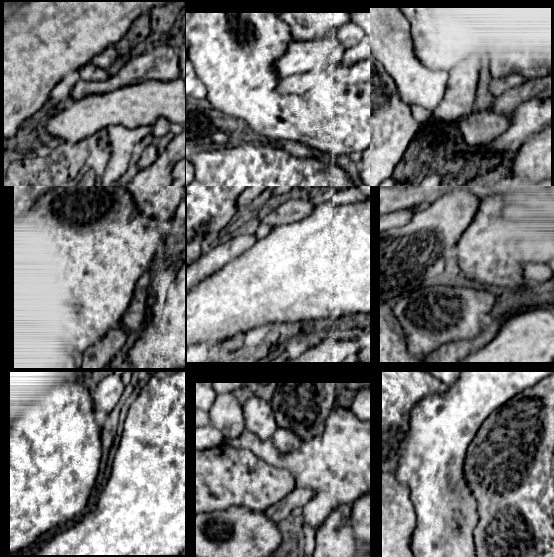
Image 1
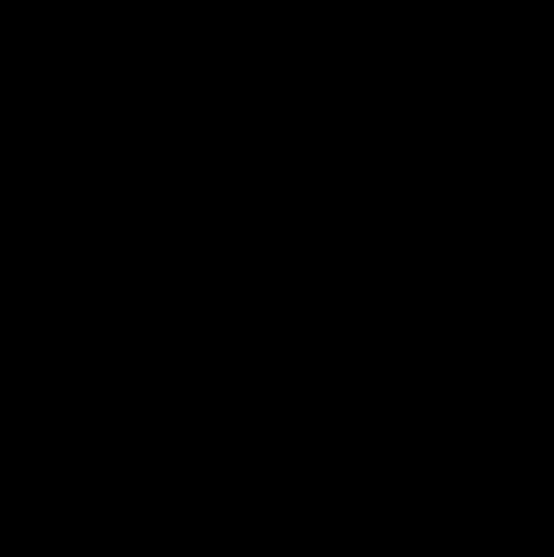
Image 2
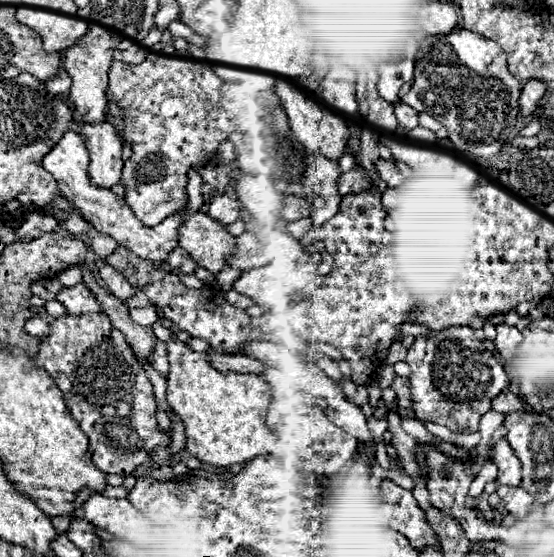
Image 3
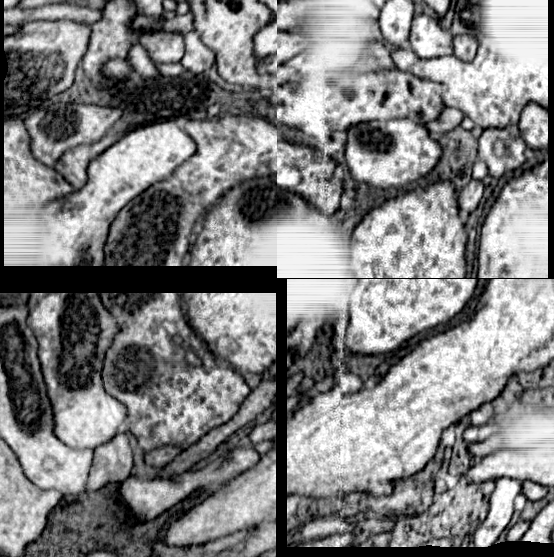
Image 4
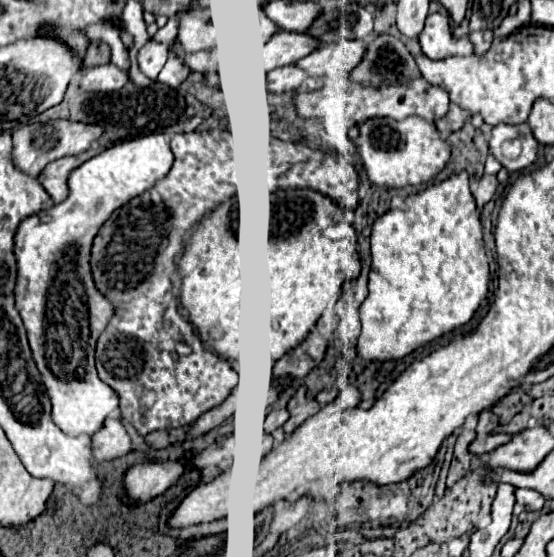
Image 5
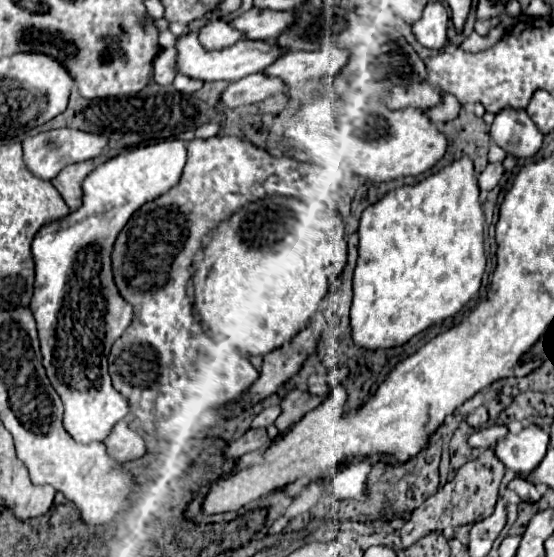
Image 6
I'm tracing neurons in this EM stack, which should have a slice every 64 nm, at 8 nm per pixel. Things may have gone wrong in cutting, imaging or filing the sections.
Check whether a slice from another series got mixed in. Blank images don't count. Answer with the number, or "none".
3

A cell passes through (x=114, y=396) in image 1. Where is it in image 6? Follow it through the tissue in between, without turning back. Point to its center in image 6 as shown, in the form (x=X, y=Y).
(x=492, y=176)

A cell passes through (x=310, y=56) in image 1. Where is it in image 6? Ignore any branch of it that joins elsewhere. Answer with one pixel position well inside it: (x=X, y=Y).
(x=243, y=58)

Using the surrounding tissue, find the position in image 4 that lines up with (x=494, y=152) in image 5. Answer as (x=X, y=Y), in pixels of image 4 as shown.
(x=485, y=151)

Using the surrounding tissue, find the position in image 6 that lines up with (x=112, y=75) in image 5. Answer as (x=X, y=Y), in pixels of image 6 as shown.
(x=119, y=82)

